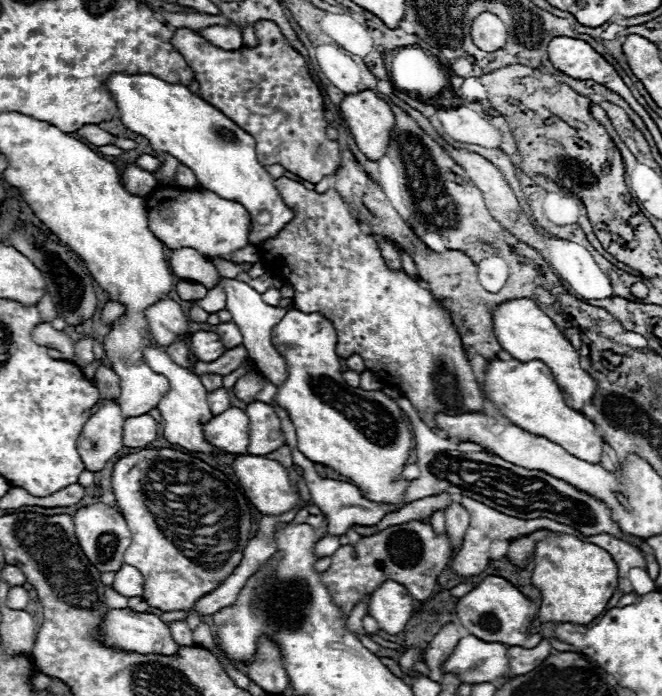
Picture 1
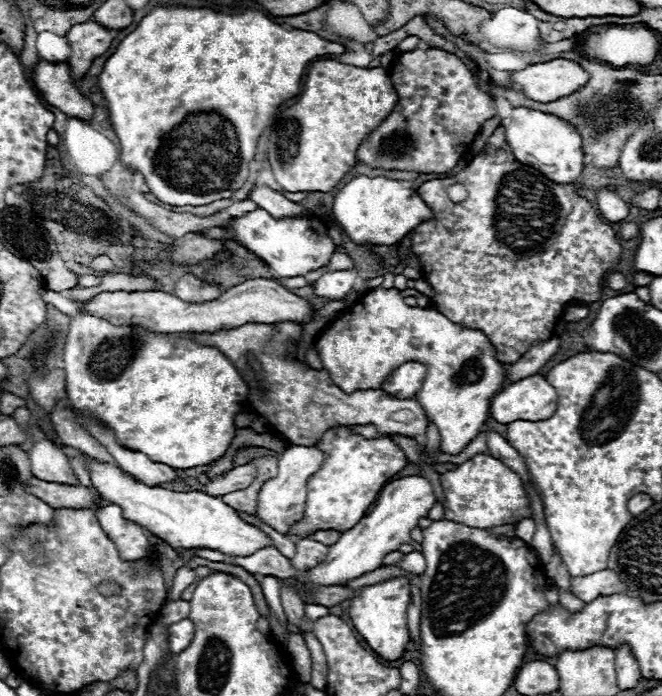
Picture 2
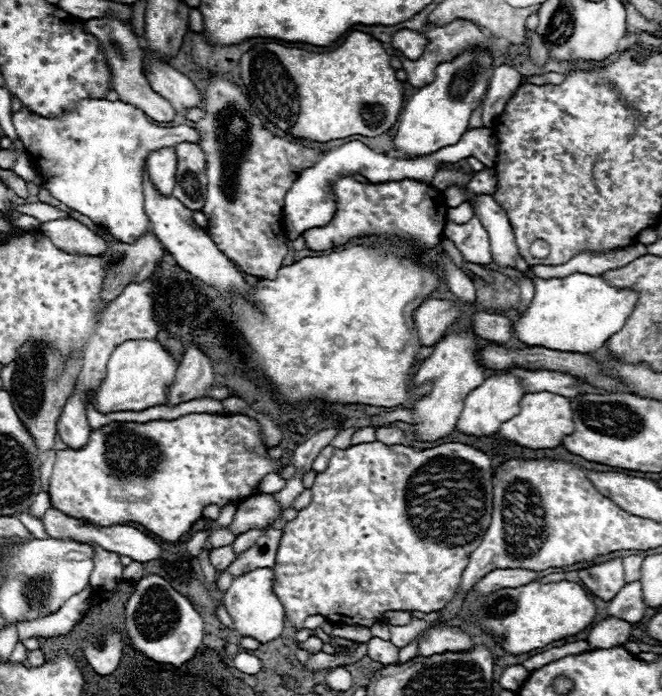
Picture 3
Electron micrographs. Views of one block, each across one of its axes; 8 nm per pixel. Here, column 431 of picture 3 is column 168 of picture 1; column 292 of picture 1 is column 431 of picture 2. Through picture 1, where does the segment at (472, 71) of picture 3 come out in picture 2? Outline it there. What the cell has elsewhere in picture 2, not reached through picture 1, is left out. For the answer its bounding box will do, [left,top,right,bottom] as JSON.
[332,176,432,246]

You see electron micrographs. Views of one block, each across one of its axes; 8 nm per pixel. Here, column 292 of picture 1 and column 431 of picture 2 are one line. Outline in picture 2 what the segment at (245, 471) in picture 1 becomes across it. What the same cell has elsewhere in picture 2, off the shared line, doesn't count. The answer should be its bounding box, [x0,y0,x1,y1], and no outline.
[296,476,436,592]

